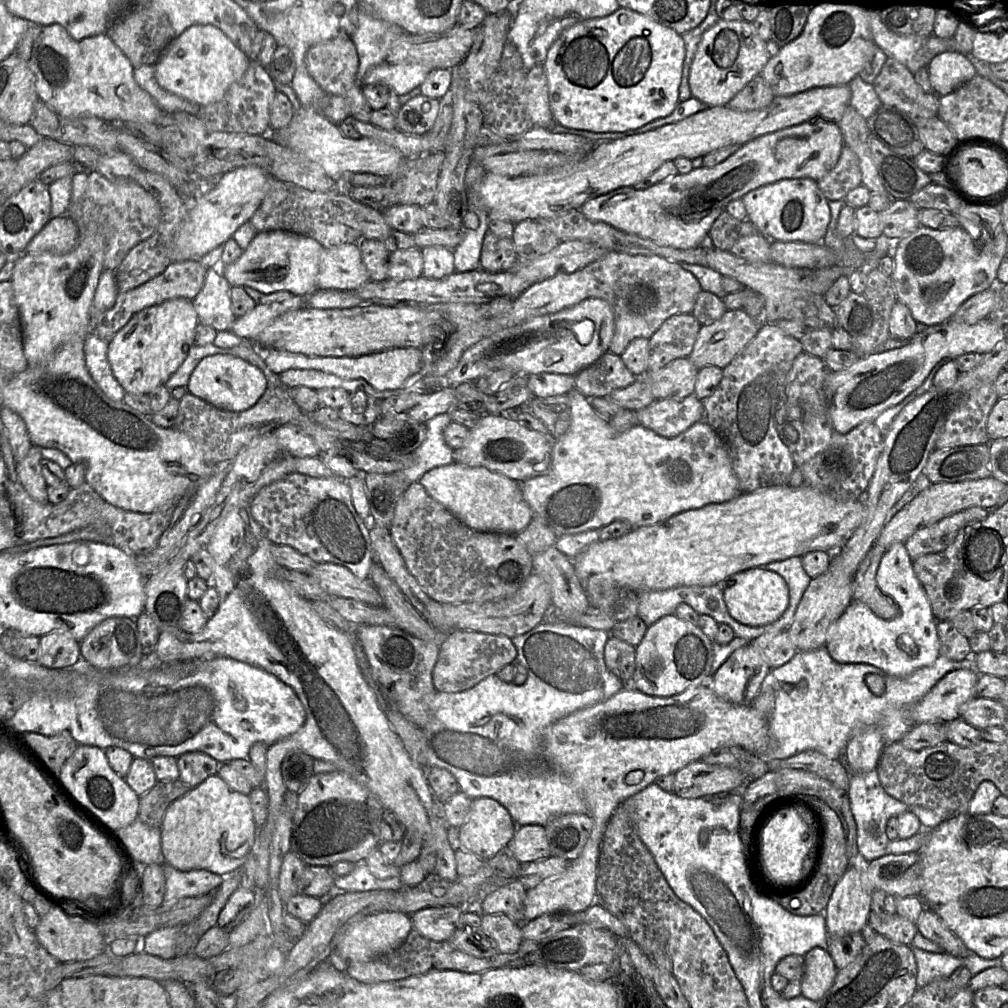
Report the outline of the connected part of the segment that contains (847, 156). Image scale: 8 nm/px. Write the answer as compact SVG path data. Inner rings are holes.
M844 146L835 167L817 181L828 201L841 200L852 189L862 185L862 175L857 155Z

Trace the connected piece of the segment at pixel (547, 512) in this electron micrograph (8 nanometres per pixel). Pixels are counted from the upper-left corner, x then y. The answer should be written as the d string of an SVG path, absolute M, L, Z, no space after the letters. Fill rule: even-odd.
M578 389L570 390L567 396L570 403L571 425L562 437L552 441L550 469L540 476L520 482L523 497L531 507L533 517L541 519L554 531L557 537L579 534L588 530L599 530L614 521L625 521L632 528L651 526L688 510L699 509L708 504L730 501L741 493L738 479L732 468L728 449L721 436L707 422L696 422L683 433L671 438L663 437L640 424L631 427L625 432L618 433L593 410L589 399L586 398L587 396L581 394Z

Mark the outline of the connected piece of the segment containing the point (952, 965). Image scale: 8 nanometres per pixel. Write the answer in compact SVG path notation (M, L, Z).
M909 945L917 963L917 988L921 988L938 978L948 978L963 966L963 959L944 952L927 952Z

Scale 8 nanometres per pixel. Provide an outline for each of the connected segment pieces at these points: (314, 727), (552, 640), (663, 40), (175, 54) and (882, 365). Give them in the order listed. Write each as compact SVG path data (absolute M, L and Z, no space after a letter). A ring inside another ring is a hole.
M250 501L236 507L225 517L205 547L214 563L212 585L219 594L219 608L209 619L205 629L198 634L160 631L155 650L158 665L226 657L259 667L290 686L303 704L306 721L297 733L267 748L264 790L267 793L269 815L273 818L273 822L276 822L287 791L281 773L282 761L289 752L302 750L314 759L335 764L338 770L348 774L375 794L386 810L397 815L406 834L418 836L423 841L423 845L427 843L434 846L437 852L434 873L448 881L456 880L459 877L455 859L457 844L454 842L452 829L457 828L450 827L443 816L442 805L440 805L443 803L437 801L431 790L427 769L418 766L412 760L401 738L393 730L359 668L349 636L326 624L313 609L309 600L278 577L280 565L272 556L272 545L273 542L267 537L263 527L253 518Z
M543 621L525 634L512 638L517 649L516 662L522 664L528 673L527 681L523 685L515 685L502 681L497 674L490 675L470 689L461 692L437 692L433 704L433 716L424 733L427 741L426 761L428 767L440 767L452 773L460 790L472 799L488 797L497 800L511 814L518 826L531 824L546 825L553 817L564 814L588 814L588 807L581 795L568 782L563 774L550 762L545 749L545 737L549 727L556 721L580 709L602 702L623 690L630 684L625 684L615 676L606 666L604 660L605 644L611 633L605 630L595 630L567 622Z
M620 7L614 13L565 29L549 48L543 67L550 108L557 124L591 132L626 132L670 115L679 103L685 44L674 30Z
M195 24L175 38L154 64L155 77L165 90L201 106L219 101L247 70L251 59L219 28Z
M951 317L918 332L902 347L860 357L847 369L830 372L825 381L825 397L834 430L846 434L864 422L875 422L882 412L899 404L917 389L942 359L956 359L970 352L983 355L991 351L1005 338L1004 326L987 318L966 324Z

